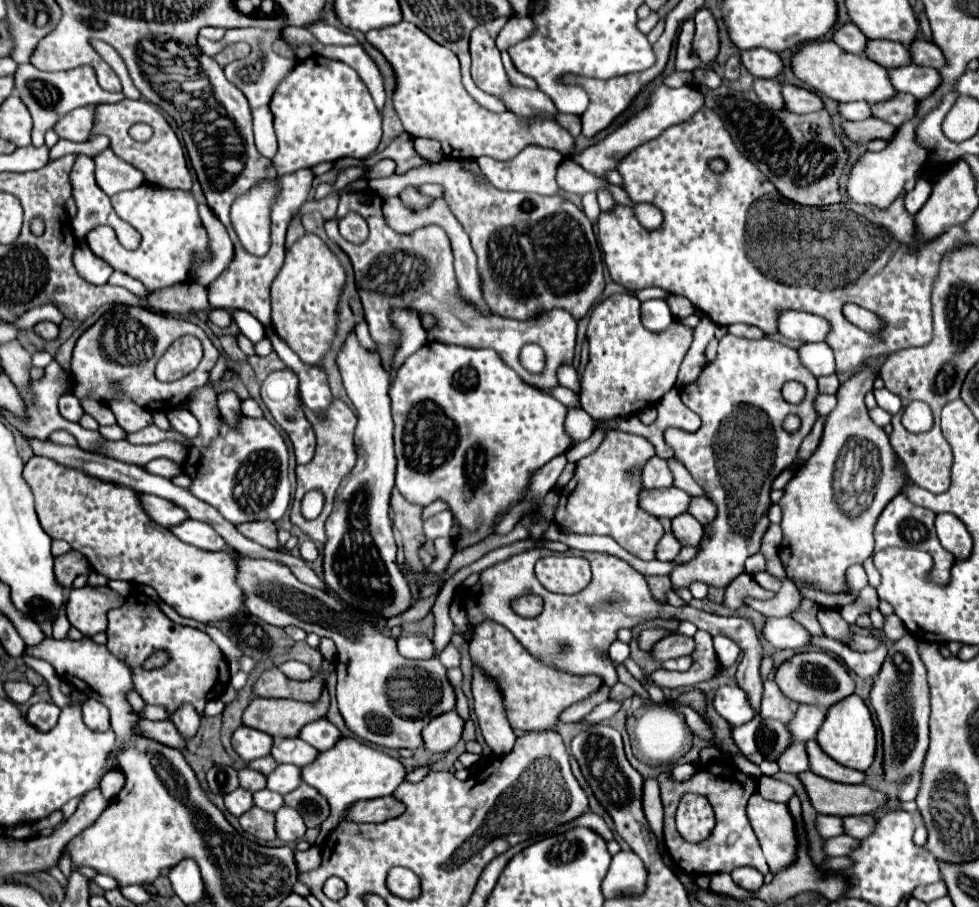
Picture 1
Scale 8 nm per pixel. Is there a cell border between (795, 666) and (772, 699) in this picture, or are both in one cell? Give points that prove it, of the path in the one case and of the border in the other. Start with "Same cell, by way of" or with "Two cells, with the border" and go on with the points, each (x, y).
Two cells, with the border (774, 680), (776, 682), (776, 685), (778, 685), (778, 687), (780, 688), (780, 691), (790, 701), (794, 701), (794, 703), (799, 704)

